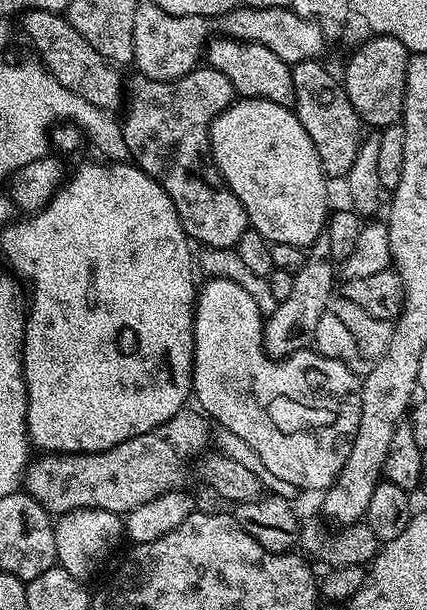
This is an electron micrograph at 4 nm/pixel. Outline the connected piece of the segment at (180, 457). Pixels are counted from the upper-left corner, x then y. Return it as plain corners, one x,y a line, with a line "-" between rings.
190,410
178,411
168,421
156,425
156,429
107,451
91,455
42,453
37,456
39,459
31,458
24,476
25,494
31,495
54,517
85,507
125,516
154,497
185,488
186,471
188,475
192,461
210,447
211,424
207,416

